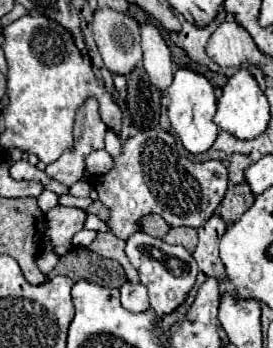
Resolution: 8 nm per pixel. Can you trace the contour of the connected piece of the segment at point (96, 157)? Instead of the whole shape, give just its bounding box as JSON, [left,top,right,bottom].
[85,149,113,175]

